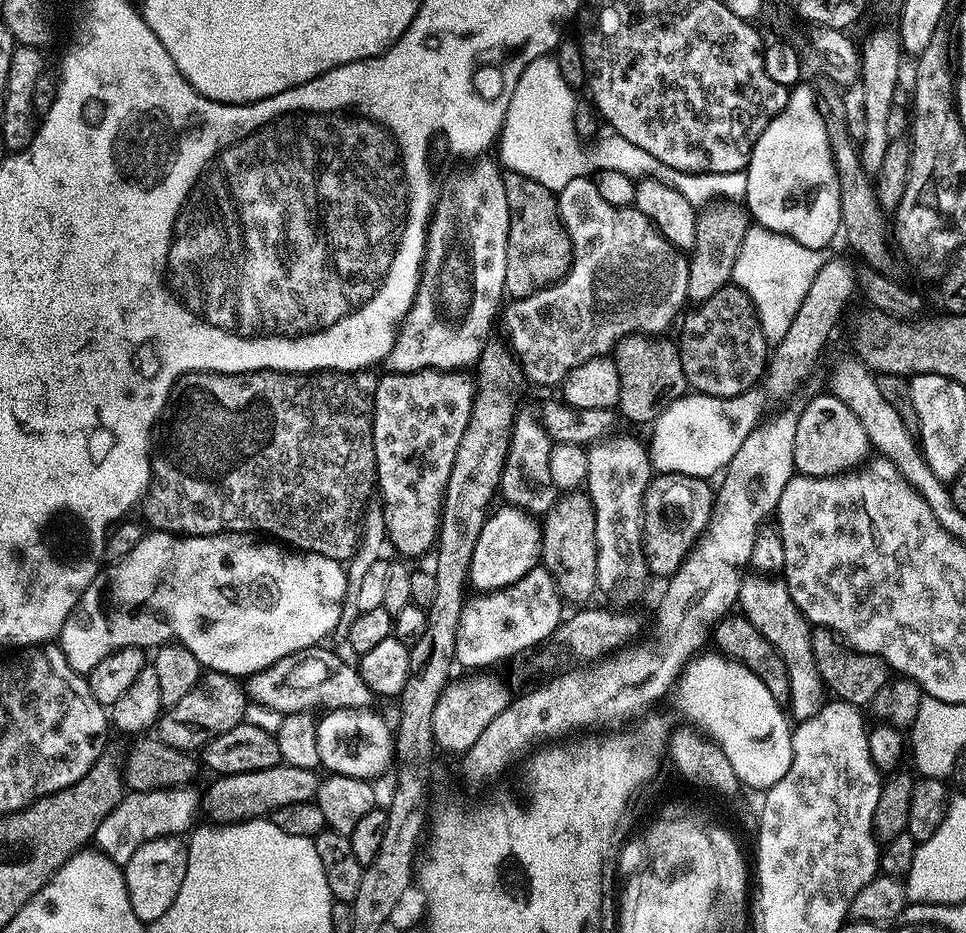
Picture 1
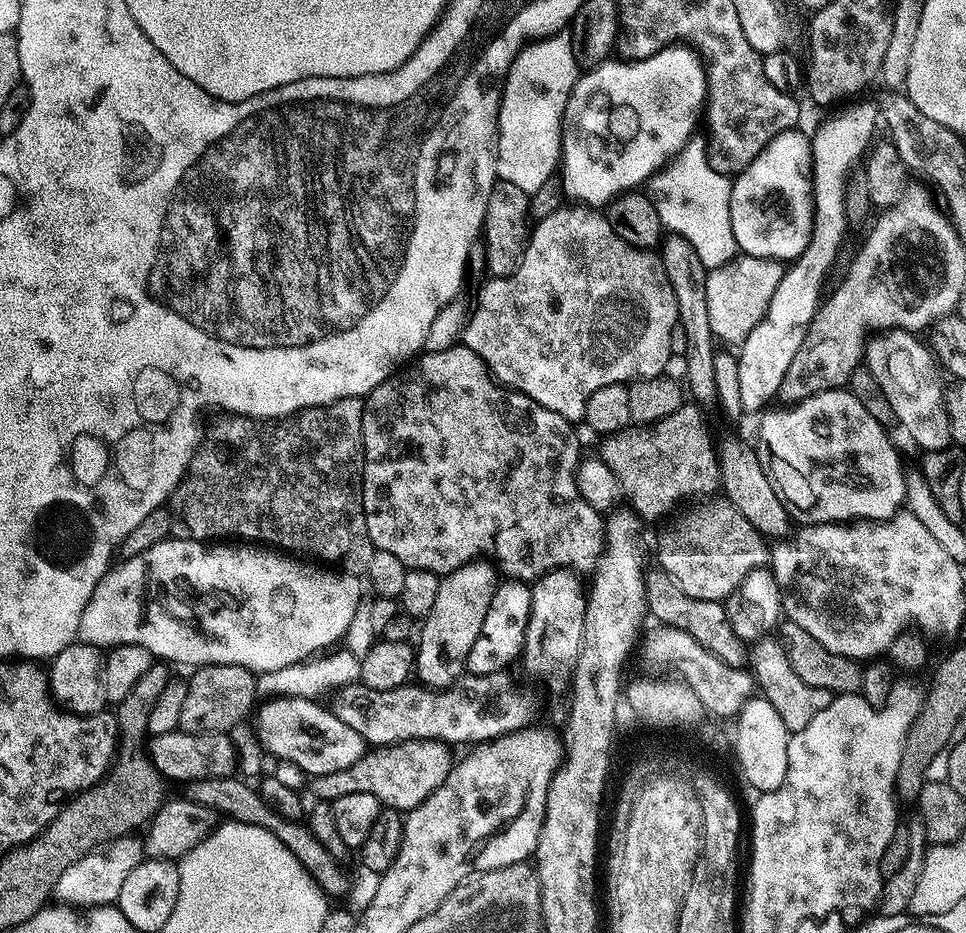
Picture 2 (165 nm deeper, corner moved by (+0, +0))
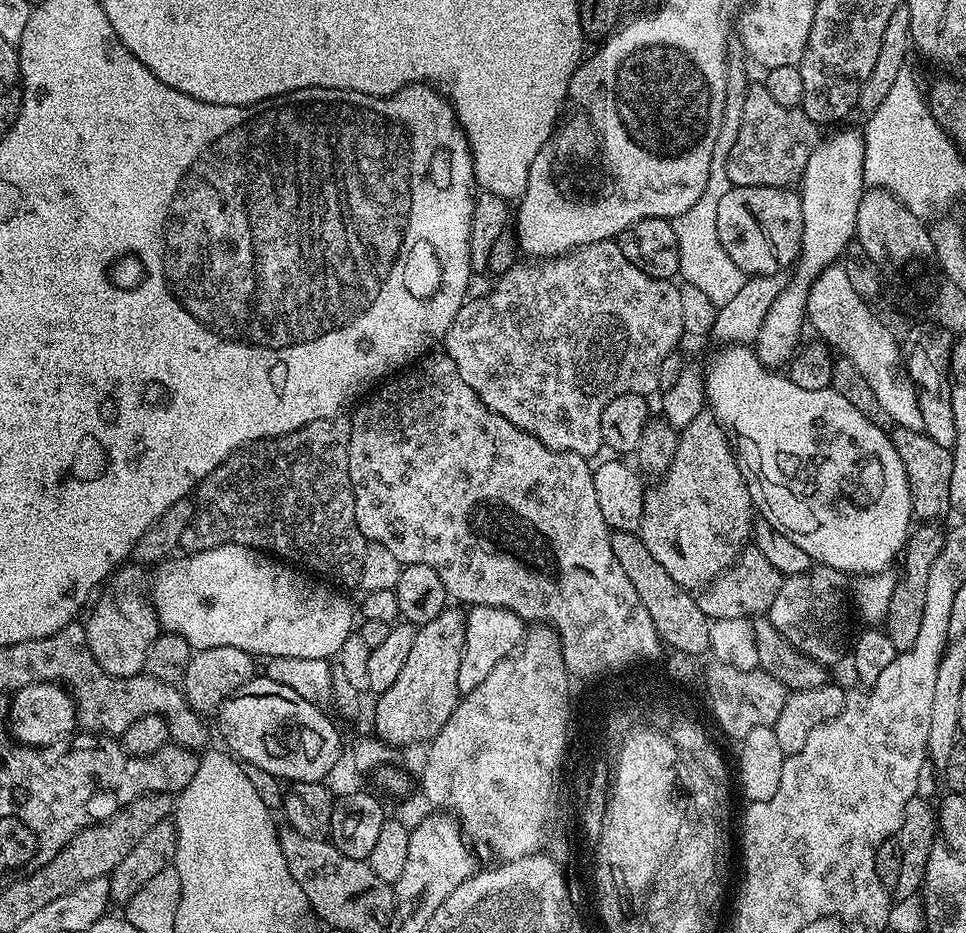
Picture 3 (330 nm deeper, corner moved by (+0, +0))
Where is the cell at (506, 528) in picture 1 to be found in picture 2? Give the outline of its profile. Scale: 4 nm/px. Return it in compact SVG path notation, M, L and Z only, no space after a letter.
M478 563L463 564L458 571L441 579L438 594L434 598L434 607L428 616L423 617L421 624L424 625L421 628L419 625L418 640L420 636L420 644L415 645L416 666L414 672L421 685L435 689L445 688L455 684L461 676L465 675L465 661L470 654L470 646L474 646L475 640L482 634L482 622L486 618L486 610L490 610L490 598L494 598L498 583L497 569L491 563L489 563L490 565Z

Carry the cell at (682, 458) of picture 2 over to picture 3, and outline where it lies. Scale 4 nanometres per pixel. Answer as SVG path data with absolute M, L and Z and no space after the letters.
M705 410L685 428L679 429L674 460L666 475L659 477L657 488L649 487L644 494L644 509L638 535L650 550L650 555L666 569L683 588L700 590L721 576L735 564L753 539L754 507L748 489L736 461L736 453L727 433L711 411Z

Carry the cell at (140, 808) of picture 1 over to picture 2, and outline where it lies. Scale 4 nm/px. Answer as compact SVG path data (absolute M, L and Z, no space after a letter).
M136 834L118 836L101 844L95 850L86 853L78 862L66 866L62 878L58 878L54 893L57 901L68 906L81 906L83 908L96 908L99 906L112 906L116 904L118 894L122 890L122 882L126 882L130 870L146 859L146 844Z

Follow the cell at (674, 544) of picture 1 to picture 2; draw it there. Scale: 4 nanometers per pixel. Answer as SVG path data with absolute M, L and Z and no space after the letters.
M716 498L696 502L701 504L686 509L661 534L656 544L656 556L660 559L659 567L690 598L724 602L739 589L750 570L769 563L770 548L764 545L765 537L739 513L731 501L712 499Z

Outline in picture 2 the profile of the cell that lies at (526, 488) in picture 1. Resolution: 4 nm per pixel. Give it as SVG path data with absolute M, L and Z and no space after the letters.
M457 342L446 350L425 351L415 362L409 363L387 376L382 383L374 386L372 392L363 397L364 489L362 498L366 514L366 530L370 534L370 542L376 547L376 550L386 550L386 554L394 554L394 558L398 558L398 562L402 562L409 569L430 570L435 576L441 578L458 571L463 564L471 563L477 557L475 555L478 552L493 552L497 560L495 563L505 577L525 582L535 582L553 568L595 569L596 562L603 551L606 522L601 513L596 511L594 506L590 506L586 502L586 498L582 498L582 494L578 494L576 465L582 459L582 453L580 453L582 445L573 421L562 418L562 414L554 414L554 410L546 410L542 406L538 406L538 402L534 402L534 398L521 392L516 392L513 400L508 400L507 395L509 396L509 393L488 371L484 360L478 358L478 354L474 354L474 350L465 348L463 343Z

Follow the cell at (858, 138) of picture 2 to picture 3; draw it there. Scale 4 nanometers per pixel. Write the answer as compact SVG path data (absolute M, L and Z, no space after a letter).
M856 131L840 132L817 145L800 179L800 205L803 232L801 253L797 257L790 281L774 300L776 322L786 324L788 340L799 341L807 317L809 287L822 270L831 267L855 237L856 214L863 193L865 148L863 137Z

